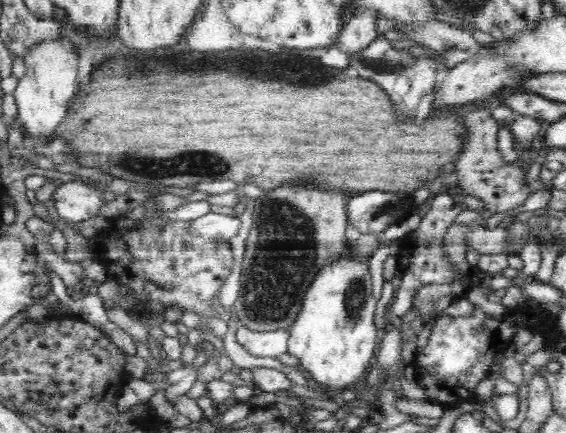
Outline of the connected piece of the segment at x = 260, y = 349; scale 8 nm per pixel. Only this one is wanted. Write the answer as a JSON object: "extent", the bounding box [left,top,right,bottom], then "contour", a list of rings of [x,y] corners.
{"extent":[236,326,289,358],"contour":[[[238,326],[236,339],[249,354],[261,358],[278,358],[287,352],[289,342],[288,329],[271,329],[267,332],[255,332],[250,328]]]}

